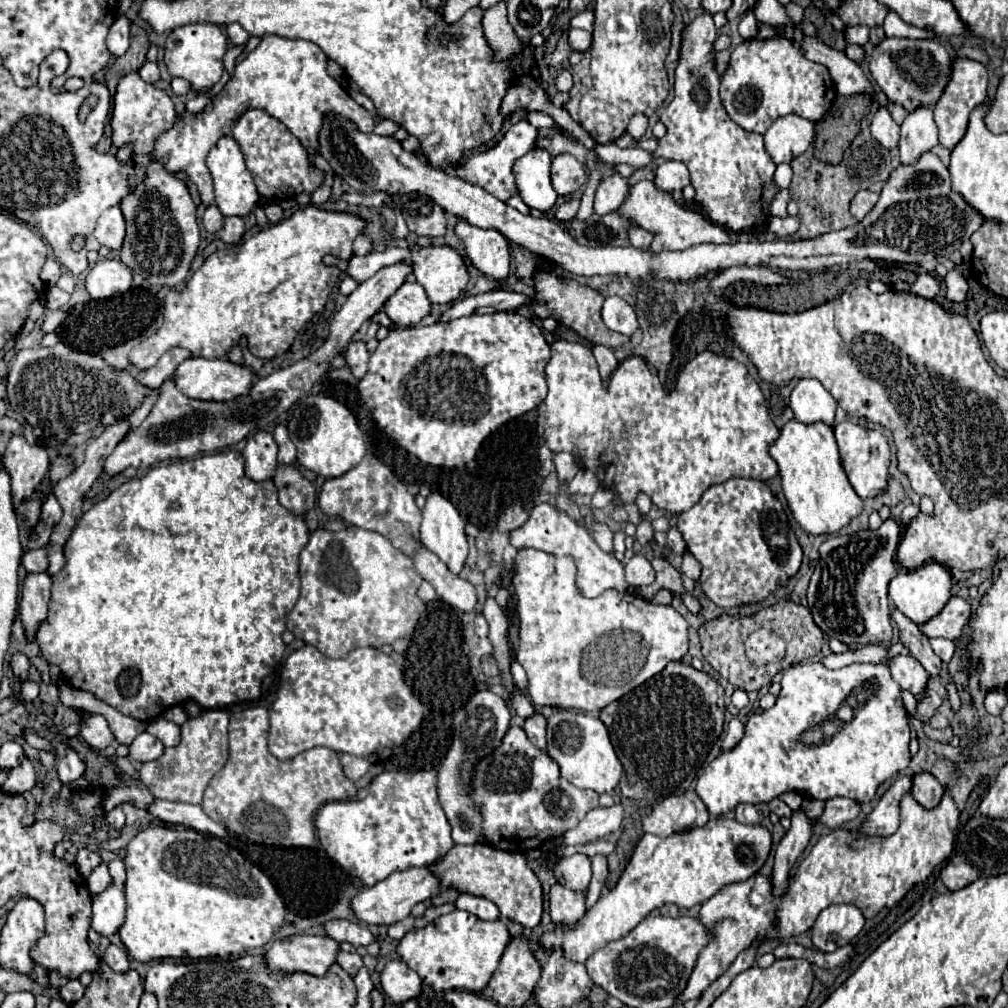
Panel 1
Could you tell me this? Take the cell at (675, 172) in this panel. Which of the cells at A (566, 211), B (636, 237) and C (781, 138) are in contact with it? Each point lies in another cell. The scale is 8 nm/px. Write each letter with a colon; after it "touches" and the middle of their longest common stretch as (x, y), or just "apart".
A: apart
B: apart
C: apart

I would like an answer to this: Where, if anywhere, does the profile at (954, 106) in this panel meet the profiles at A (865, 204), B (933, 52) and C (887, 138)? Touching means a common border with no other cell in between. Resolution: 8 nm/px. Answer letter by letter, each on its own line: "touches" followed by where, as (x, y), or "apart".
A: apart
B: touches (947, 83)
C: apart

